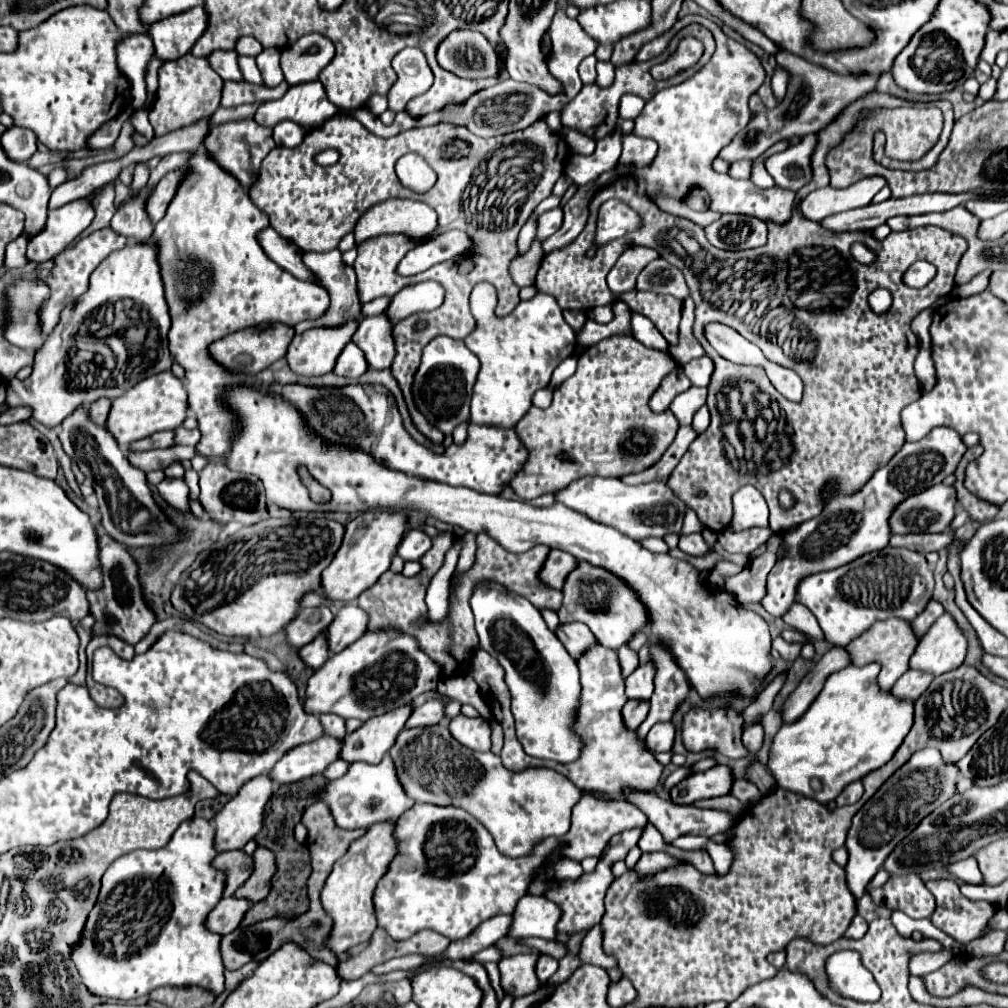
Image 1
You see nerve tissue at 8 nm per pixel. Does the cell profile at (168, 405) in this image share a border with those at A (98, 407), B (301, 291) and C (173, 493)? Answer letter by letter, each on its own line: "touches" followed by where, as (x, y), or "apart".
A: touches (109, 412)
B: touches (187, 395)
C: apart

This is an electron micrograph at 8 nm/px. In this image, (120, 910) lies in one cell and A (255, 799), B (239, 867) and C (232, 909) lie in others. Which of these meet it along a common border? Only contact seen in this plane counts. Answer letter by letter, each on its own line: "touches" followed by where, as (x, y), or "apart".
A: touches (213, 837)
B: touches (222, 873)
C: touches (206, 918)

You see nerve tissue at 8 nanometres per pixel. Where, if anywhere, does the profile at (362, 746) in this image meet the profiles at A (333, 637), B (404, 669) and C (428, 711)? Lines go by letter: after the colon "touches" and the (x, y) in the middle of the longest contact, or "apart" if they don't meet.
A: apart
B: touches (386, 712)
C: touches (407, 719)

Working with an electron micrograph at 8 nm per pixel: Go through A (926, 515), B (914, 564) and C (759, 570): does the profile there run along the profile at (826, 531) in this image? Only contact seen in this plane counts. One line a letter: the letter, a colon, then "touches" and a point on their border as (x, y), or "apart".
A: touches (905, 499)
B: touches (837, 566)
C: touches (767, 583)

